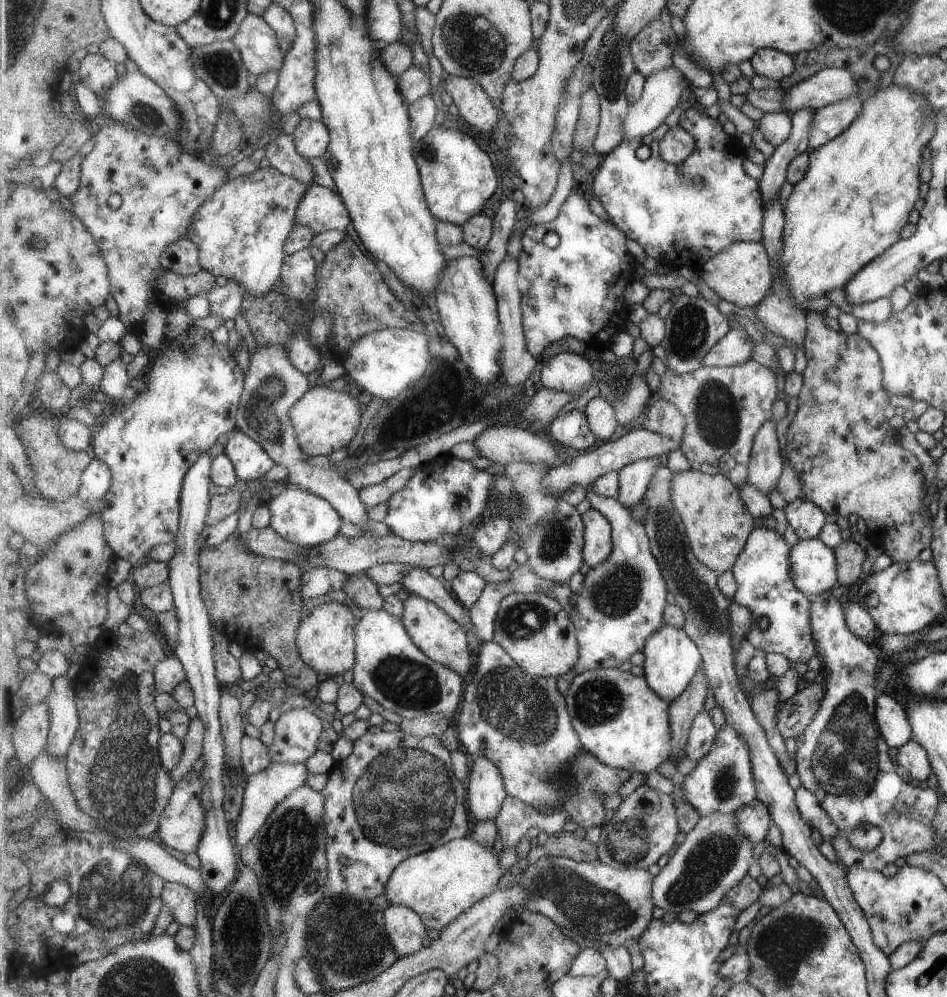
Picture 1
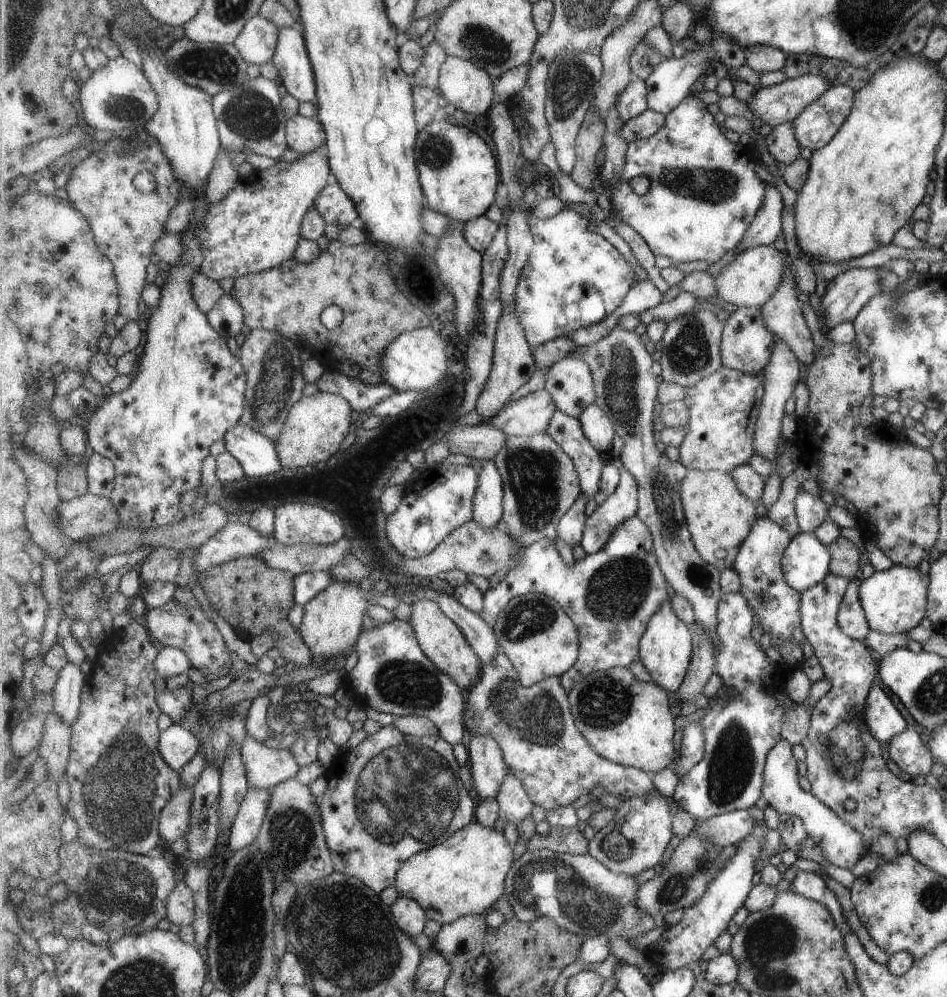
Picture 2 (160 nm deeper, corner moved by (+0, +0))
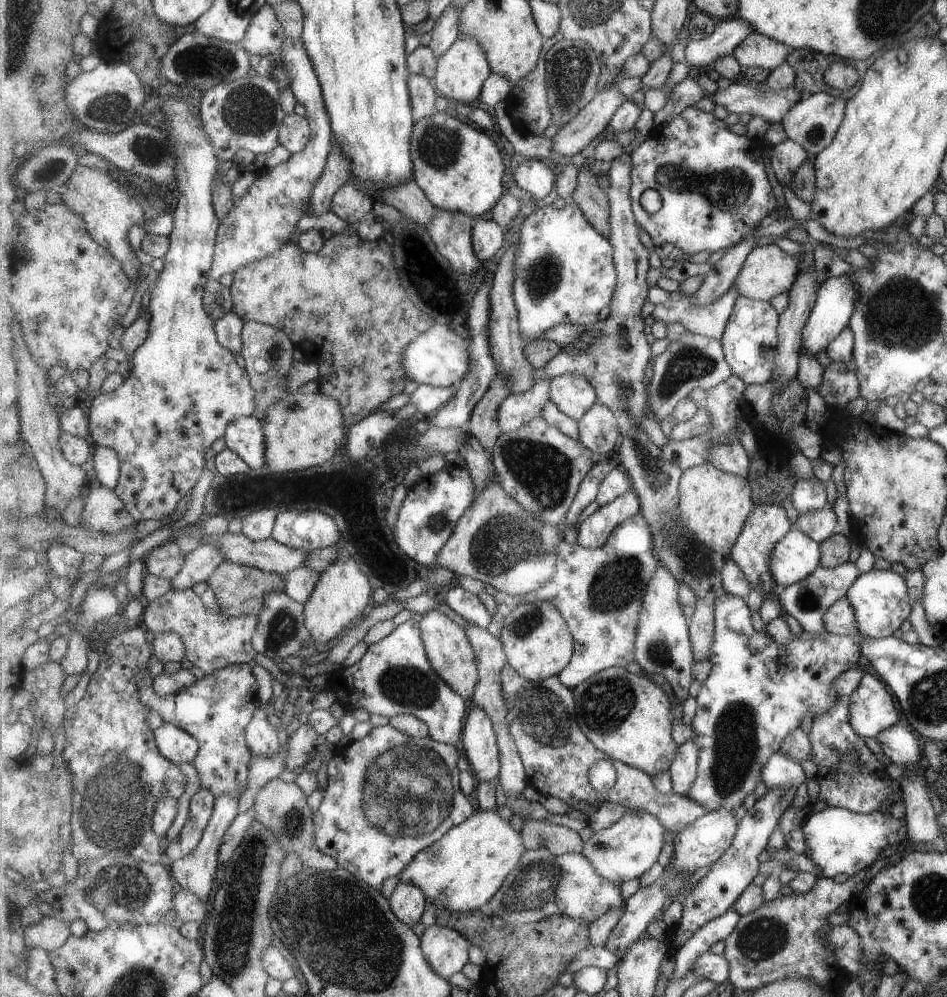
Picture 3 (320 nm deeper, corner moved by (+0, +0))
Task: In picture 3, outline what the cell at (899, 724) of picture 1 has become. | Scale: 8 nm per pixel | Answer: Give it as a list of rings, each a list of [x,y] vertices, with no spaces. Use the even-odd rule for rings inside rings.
[[[864,672],[847,697],[849,722],[861,737],[874,737],[881,729],[897,722],[897,712],[883,682]]]

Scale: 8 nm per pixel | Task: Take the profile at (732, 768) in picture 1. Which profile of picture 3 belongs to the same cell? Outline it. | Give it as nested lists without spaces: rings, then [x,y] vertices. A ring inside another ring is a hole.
[[[725,593],[720,595],[716,600],[716,633],[714,634],[714,641],[710,650],[711,656],[709,658],[712,668],[708,677],[701,682],[701,688],[697,695],[698,711],[690,728],[691,738],[700,748],[698,777],[696,783],[687,794],[689,798],[703,803],[711,812],[719,810],[730,811],[743,804],[743,798],[755,790],[755,786],[763,779],[762,772],[765,765],[768,764],[769,759],[784,745],[789,733],[792,733],[801,726],[801,719],[806,714],[811,714],[811,716],[816,717],[817,715],[827,713],[836,704],[836,701],[842,698],[841,695],[835,692],[835,689],[832,687],[832,682],[836,679],[836,676],[839,676],[843,671],[851,668],[851,664],[854,663],[855,658],[859,655],[860,647],[858,644],[863,638],[863,636],[859,634],[853,634],[853,636],[834,635],[827,632],[815,634],[802,630],[801,634],[792,635],[791,640],[785,645],[779,645],[773,640],[769,633],[755,630],[751,616],[753,616],[752,611],[749,609],[749,606],[747,606],[746,599],[743,597]]]

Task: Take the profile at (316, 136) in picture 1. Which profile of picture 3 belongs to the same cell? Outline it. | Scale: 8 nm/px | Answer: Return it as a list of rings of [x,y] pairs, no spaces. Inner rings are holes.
[[[295,112],[286,115],[280,128],[280,144],[294,155],[305,150],[310,140],[311,127],[309,119]]]

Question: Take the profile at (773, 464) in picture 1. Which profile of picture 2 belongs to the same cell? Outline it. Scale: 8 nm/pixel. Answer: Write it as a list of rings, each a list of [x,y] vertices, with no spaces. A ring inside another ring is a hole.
[[[777,338],[772,354],[771,362],[766,366],[765,396],[763,406],[756,422],[756,433],[754,434],[754,447],[756,452],[770,460],[772,464],[777,458],[777,446],[779,446],[779,436],[781,436],[781,422],[785,418],[785,404],[787,400],[793,396],[795,386],[799,384],[799,380],[803,378],[801,372],[800,360],[795,351],[784,340]]]

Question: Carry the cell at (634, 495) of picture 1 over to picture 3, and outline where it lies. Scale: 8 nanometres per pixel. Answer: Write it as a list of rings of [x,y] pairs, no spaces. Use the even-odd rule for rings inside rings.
[[[627,491],[608,505],[600,505],[578,528],[577,542],[596,549],[603,546],[623,521],[642,512],[640,495]]]

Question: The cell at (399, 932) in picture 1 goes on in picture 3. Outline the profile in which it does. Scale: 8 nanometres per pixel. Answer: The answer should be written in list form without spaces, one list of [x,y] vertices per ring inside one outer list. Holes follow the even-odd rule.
[[[400,880],[390,896],[395,915],[410,927],[414,927],[427,910],[428,896],[420,886]]]

